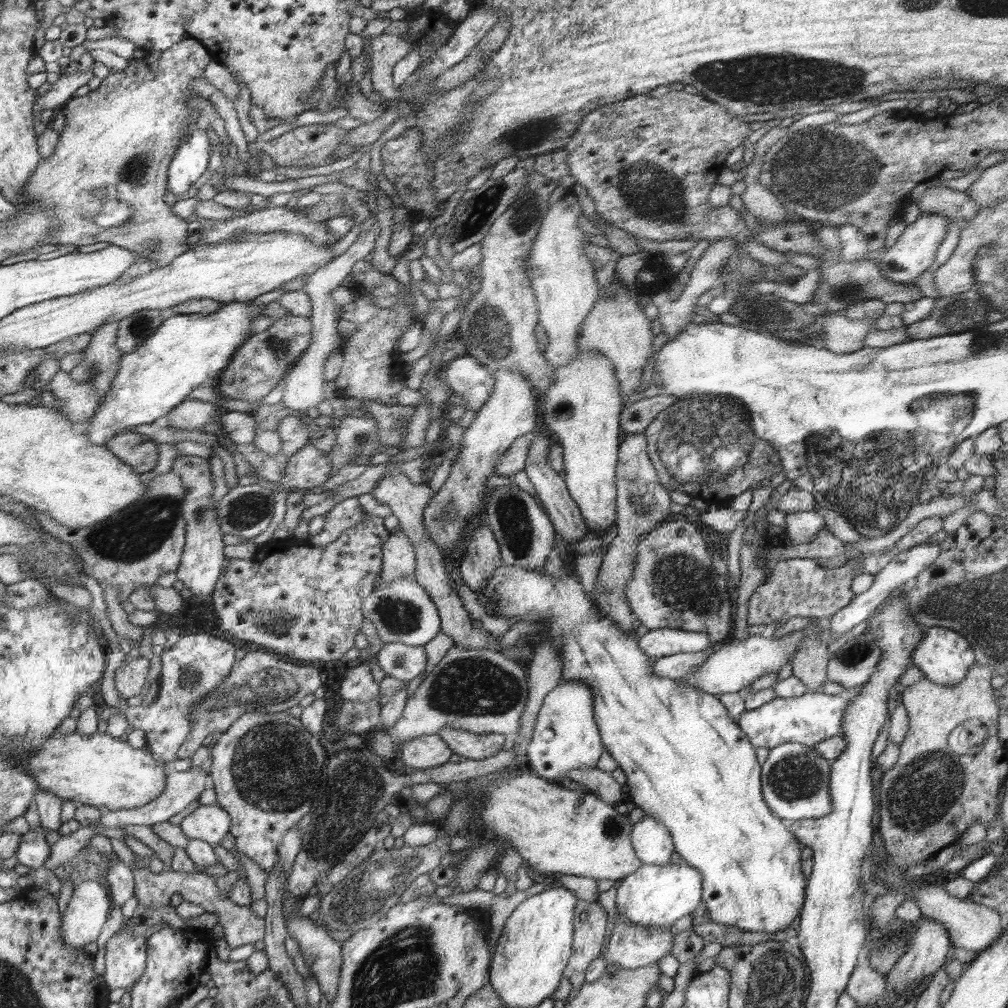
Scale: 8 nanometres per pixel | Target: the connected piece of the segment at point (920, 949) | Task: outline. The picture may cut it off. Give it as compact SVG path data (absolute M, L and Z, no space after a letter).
M921 917L920 921L917 921L916 931L911 933L912 940L909 949L898 959L896 965L886 976L889 979L890 988L894 994L904 996L907 990L912 988L914 984L919 984L920 980L926 978L926 976L934 975L936 970L940 969L940 966L946 960L948 948L950 948L948 933L944 930L944 925L938 924L938 921L934 919Z

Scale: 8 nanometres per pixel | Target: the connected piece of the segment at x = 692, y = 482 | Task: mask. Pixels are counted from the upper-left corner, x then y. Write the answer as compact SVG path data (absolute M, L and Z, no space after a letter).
M728 395L686 396L678 399L672 406L656 415L656 418L643 432L647 438L647 453L655 466L659 482L668 490L686 493L692 498L699 498L708 505L725 504L746 492L752 484L760 483L765 478L783 472L777 447L766 439L758 438L752 429L749 410L738 400Z

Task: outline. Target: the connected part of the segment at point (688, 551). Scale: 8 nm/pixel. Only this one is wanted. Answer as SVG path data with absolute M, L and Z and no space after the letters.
M693 519L666 522L658 528L643 534L637 544L637 559L633 578L625 586L624 592L631 611L637 620L648 629L673 628L686 632L705 632L710 639L710 647L722 644L732 632L732 602L728 594L728 582L712 568L712 558L708 554L702 534L696 530Z

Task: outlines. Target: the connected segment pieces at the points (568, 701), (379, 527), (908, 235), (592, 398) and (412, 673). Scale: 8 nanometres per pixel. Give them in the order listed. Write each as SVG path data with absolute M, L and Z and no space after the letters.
M561 679L542 702L528 747L527 769L532 773L560 784L560 777L567 777L578 768L597 768L596 762L604 752L596 722L596 705L590 686L580 679Z
M369 513L361 524L346 529L337 541L326 546L312 546L307 542L278 539L259 547L250 560L234 558L228 570L220 576L213 590L213 608L223 630L236 640L260 644L265 650L280 656L304 662L341 660L356 646L364 620L364 600L373 593L373 584L383 564L382 550L389 540L390 531L384 527L383 518Z
M922 213L916 222L906 225L904 234L898 238L894 246L885 250L879 258L881 274L888 282L896 284L914 284L920 274L929 271L937 261L937 253L942 242L948 237L949 225L953 220L946 216Z
M582 351L564 366L555 367L555 381L550 389L542 396L542 422L554 432L556 440L563 448L563 469L565 482L568 484L569 494L581 509L585 525L597 532L602 538L617 514L616 492L616 460L618 460L618 446L620 446L620 410L624 410L620 382L616 377L616 370L610 359L600 355L598 351Z
M383 643L377 652L376 662L386 675L408 683L428 671L424 647L404 643Z

